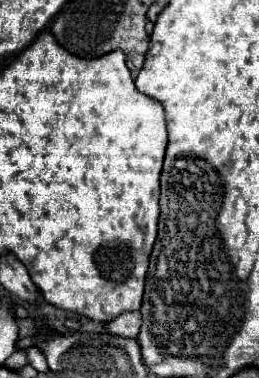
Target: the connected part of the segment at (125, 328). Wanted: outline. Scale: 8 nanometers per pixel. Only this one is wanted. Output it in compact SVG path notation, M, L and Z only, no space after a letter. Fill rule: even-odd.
M130 311L130 313L120 313L114 321L104 323L104 329L112 335L120 335L120 337L130 337L136 339L138 331L142 325L142 317L138 311Z

